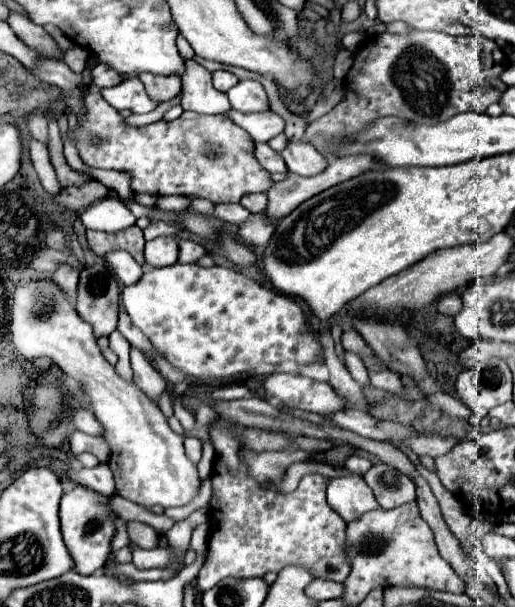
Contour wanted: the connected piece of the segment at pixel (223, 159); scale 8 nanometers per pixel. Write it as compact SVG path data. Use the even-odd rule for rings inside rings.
M89 90L83 98L83 114L77 116L77 130L67 134L75 144L81 160L89 168L119 170L131 174L133 194L151 194L151 196L197 196L207 198L213 204L219 202L239 202L241 196L251 192L267 192L273 180L263 166L259 166L253 154L251 136L233 124L227 116L207 116L195 112L183 112L177 120L159 120L147 126L127 126L113 106L109 106L97 90Z

